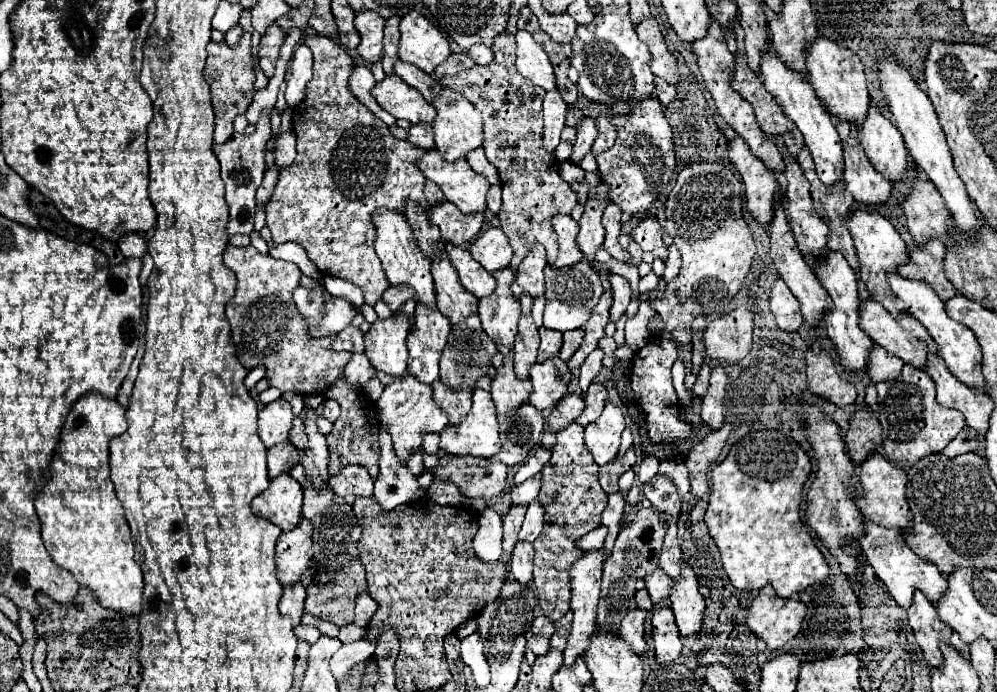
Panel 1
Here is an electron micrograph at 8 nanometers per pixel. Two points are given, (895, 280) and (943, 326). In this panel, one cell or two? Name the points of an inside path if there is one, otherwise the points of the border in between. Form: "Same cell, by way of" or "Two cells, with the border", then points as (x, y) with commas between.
Same cell, by way of (933, 316)

